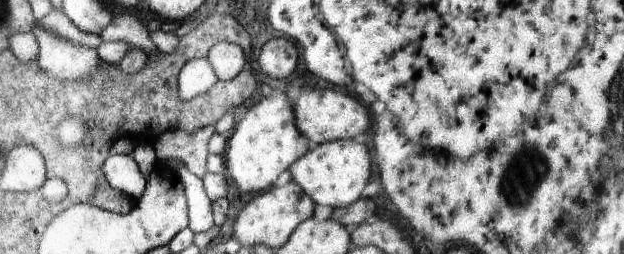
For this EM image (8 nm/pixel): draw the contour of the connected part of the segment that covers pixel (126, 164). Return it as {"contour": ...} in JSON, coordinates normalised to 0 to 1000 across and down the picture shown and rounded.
{"contour":[[[205,606],[173,614],[165,630],[165,689],[184,748],[192,748],[213,795],[224,783],[236,701],[224,673],[215,622]]]}

